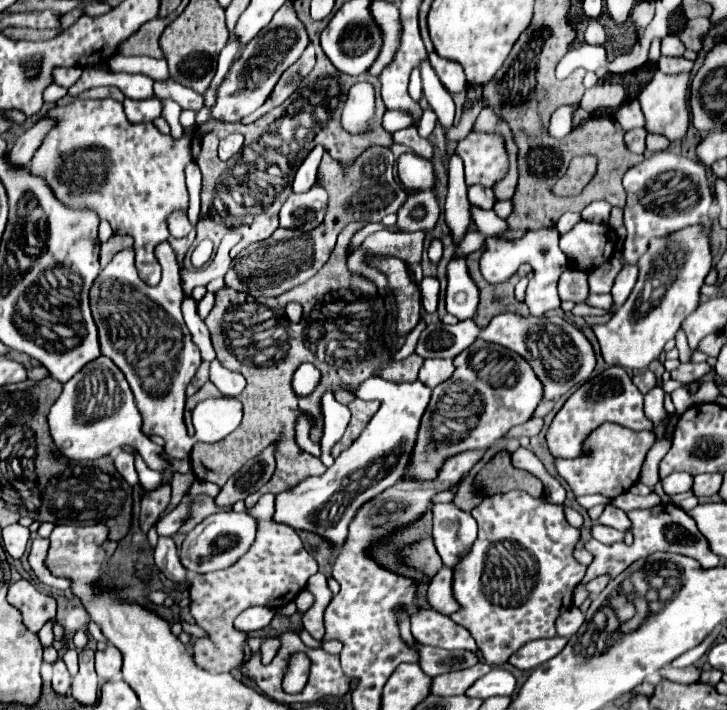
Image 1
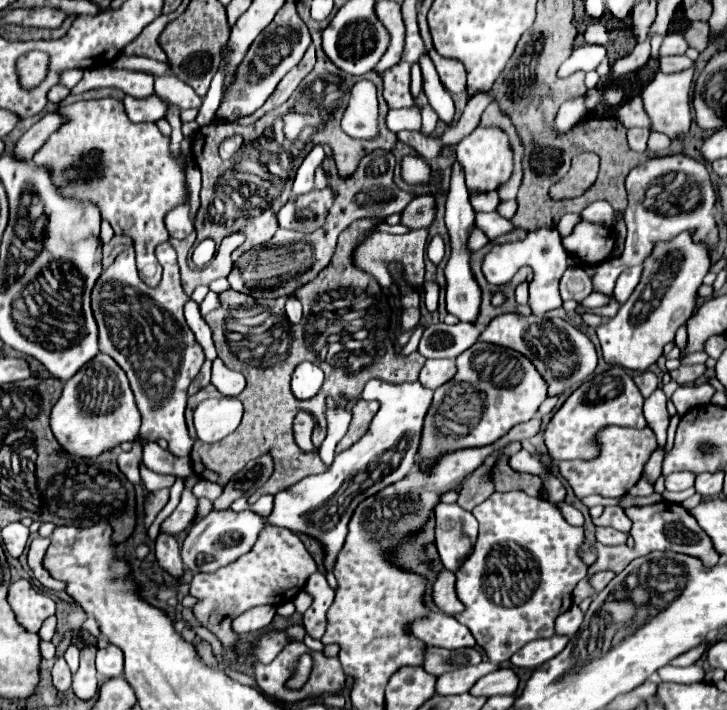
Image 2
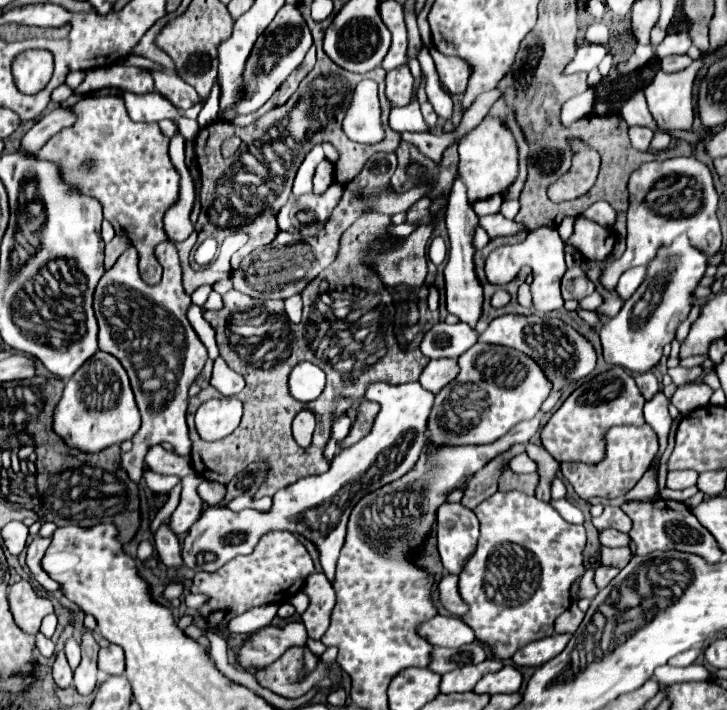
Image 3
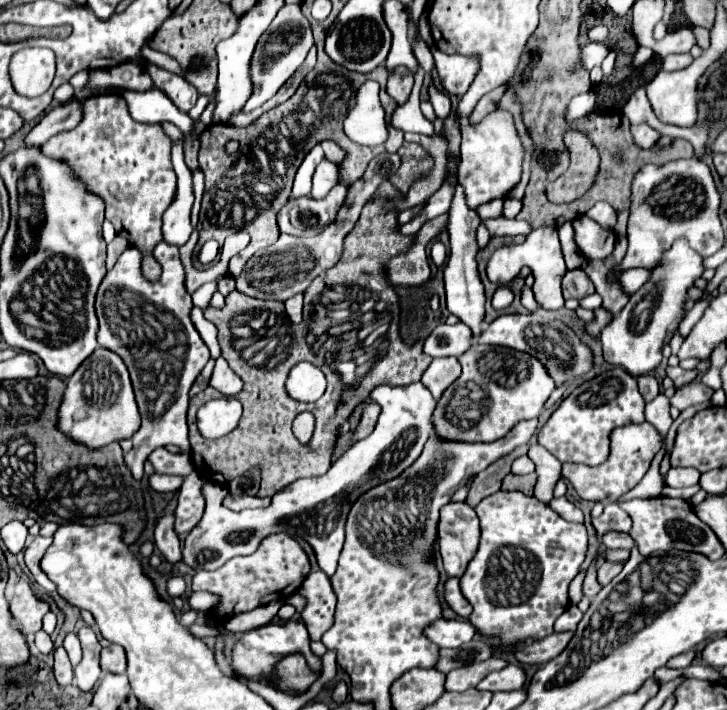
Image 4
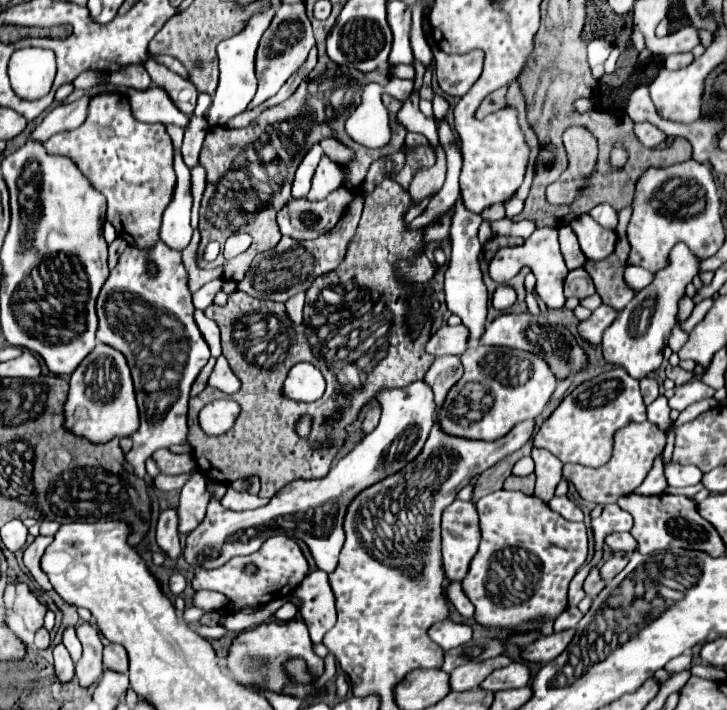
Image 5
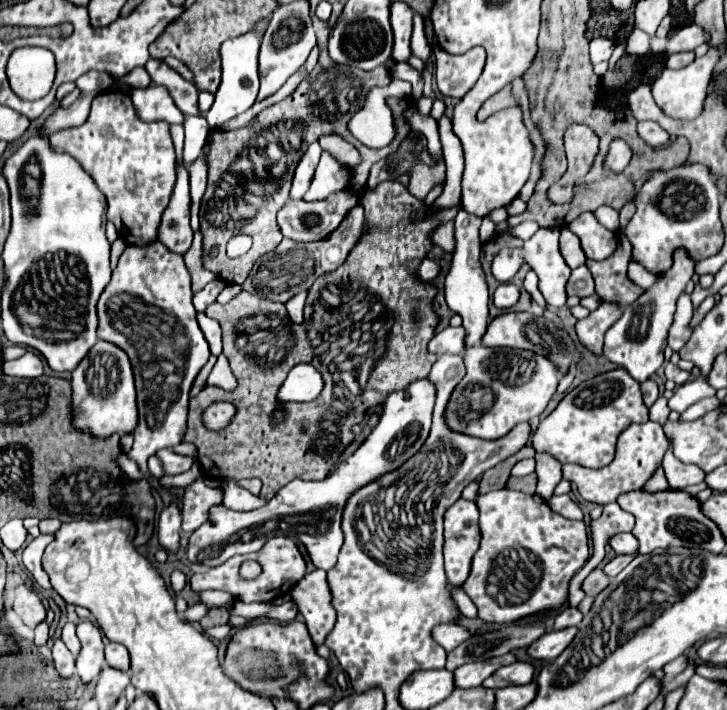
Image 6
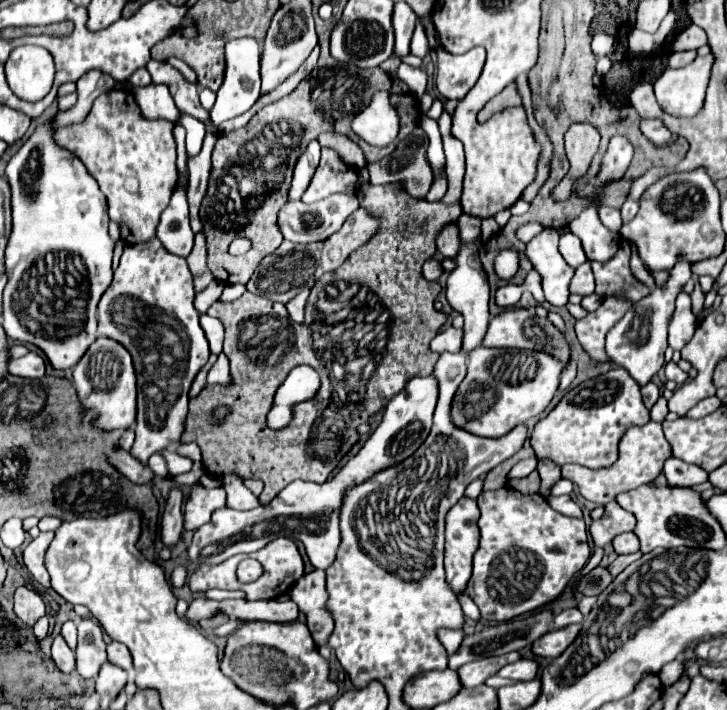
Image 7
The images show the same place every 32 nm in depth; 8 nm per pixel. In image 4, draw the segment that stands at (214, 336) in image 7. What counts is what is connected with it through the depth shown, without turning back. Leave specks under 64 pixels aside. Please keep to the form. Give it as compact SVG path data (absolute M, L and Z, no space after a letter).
M192 308L192 312L190 312L190 320L192 320L192 324L194 324L194 328L198 330L198 334L200 334L200 338L204 340L204 344L208 346L208 350L210 350L210 356L212 358L218 358L220 356L220 346L218 346L218 340L216 340L216 328L214 328L214 324L210 324L204 316L202 316L202 310L200 308Z

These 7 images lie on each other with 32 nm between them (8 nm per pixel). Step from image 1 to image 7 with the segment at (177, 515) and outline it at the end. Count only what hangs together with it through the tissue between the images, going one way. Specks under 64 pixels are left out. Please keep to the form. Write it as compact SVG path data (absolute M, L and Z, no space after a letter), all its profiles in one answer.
M196 484L184 502L184 530L198 530L220 506L226 506L226 492L222 486L204 488L202 484Z

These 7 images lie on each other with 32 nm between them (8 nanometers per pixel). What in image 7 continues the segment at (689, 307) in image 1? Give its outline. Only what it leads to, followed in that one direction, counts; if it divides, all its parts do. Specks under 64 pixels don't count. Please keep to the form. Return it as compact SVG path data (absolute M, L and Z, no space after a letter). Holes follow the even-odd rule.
M678 258L678 262L674 264L674 268L668 274L670 276L664 284L660 284L660 286L656 284L648 296L644 296L640 302L634 302L630 306L630 310L624 314L624 318L618 320L616 326L610 328L608 334L606 334L606 354L608 354L608 358L614 364L618 364L620 368L626 368L628 374L640 386L650 382L652 376L664 364L664 350L668 346L666 336L668 336L668 326L670 326L672 314L674 314L674 302L676 302L676 296L682 292L684 284L692 276L692 264L684 258ZM644 336L648 336L646 342L644 342Z

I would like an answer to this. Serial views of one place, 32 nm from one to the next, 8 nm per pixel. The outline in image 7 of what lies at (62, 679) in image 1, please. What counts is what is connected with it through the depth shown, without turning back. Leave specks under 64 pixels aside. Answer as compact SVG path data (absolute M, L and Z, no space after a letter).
M56 636L54 638L52 660L56 662L56 666L58 666L60 672L64 672L64 674L74 672L74 652L64 644L64 638L62 636Z

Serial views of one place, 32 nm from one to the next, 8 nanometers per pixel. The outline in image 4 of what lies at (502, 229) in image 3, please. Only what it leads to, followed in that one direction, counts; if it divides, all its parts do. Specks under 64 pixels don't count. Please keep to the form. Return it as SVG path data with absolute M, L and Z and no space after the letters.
M504 216L486 218L486 220L482 220L482 224L488 228L490 236L516 236L516 234L528 234L532 230L528 222L508 220Z

